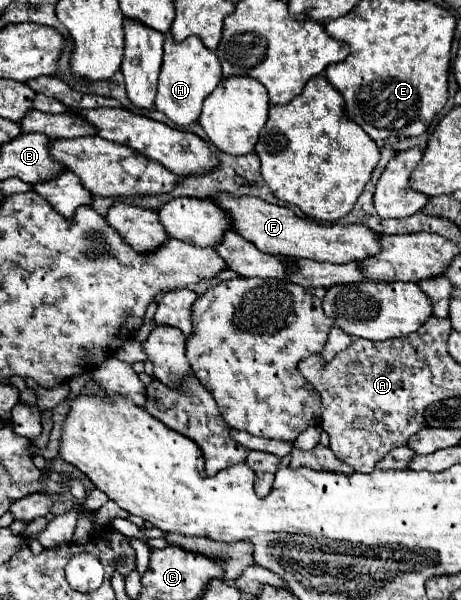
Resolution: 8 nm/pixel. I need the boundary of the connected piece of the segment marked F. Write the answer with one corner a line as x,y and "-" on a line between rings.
212,198
222,210
232,216
232,230
248,238
256,248
268,254
282,254
288,258
308,258
316,262
346,264
352,260
364,260
378,254
380,234
366,224
320,224
312,218
300,218
290,208
274,206
258,198

